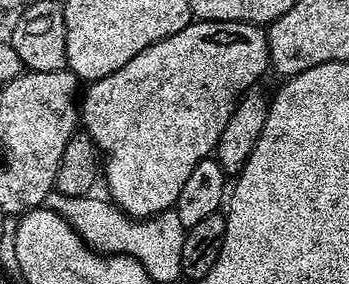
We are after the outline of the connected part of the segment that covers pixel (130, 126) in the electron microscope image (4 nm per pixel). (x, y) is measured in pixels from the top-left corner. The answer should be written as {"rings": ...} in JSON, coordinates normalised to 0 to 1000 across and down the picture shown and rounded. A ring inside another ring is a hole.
{"rings":[[[556,67],[533,99],[421,162],[364,232],[341,232],[330,261],[307,261],[295,275],[264,285],[255,310],[241,313],[238,335],[226,352],[226,437],[238,454],[241,475],[264,493],[269,518],[295,553],[295,648],[312,658],[309,701],[332,718],[350,746],[384,768],[413,768],[421,761],[453,761],[461,746],[487,743],[504,722],[513,697],[513,669],[524,669],[547,599],[576,563],[602,560],[605,539],[619,525],[628,500],[628,472],[639,472],[639,444],[650,444],[650,415],[679,384],[702,320],[728,306],[739,292],[736,278],[756,261],[759,239],[774,236],[771,222],[771,130],[756,95],[711,85],[708,77],[628,77],[625,70],[567,70]]]}

